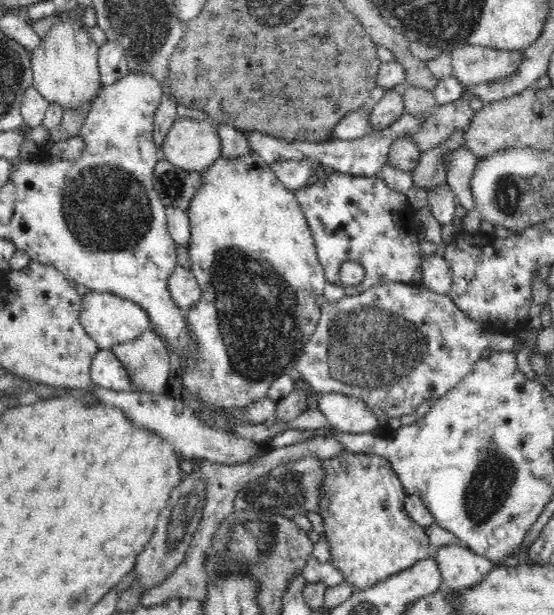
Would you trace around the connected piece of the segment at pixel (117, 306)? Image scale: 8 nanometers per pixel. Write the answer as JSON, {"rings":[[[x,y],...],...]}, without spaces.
{"rings":[[[88,291],[81,303],[80,320],[88,336],[98,344],[100,350],[111,350],[112,346],[136,340],[150,327],[148,314],[138,303],[124,300],[111,293]]]}

